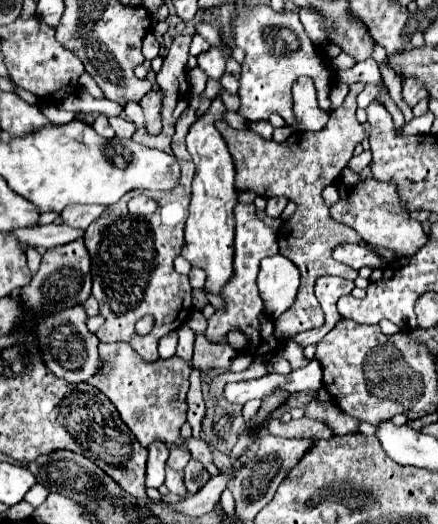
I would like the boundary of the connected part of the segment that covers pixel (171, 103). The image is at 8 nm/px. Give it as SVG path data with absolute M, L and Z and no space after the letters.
M177 36L173 40L173 46L169 48L169 54L165 56L163 68L157 72L157 84L159 84L159 92L161 92L161 120L163 120L163 130L157 136L151 136L145 132L145 128L139 128L131 140L139 142L147 148L157 148L163 152L171 152L171 140L175 134L175 122L177 118L183 114L183 110L189 106L189 84L187 84L187 58L189 58L189 44L191 44L191 36Z

